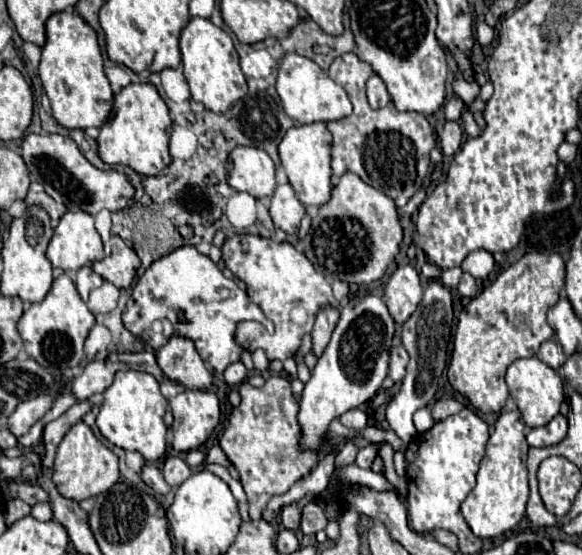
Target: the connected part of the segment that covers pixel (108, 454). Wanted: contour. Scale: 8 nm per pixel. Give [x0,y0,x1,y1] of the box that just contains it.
[51,421,119,501]

